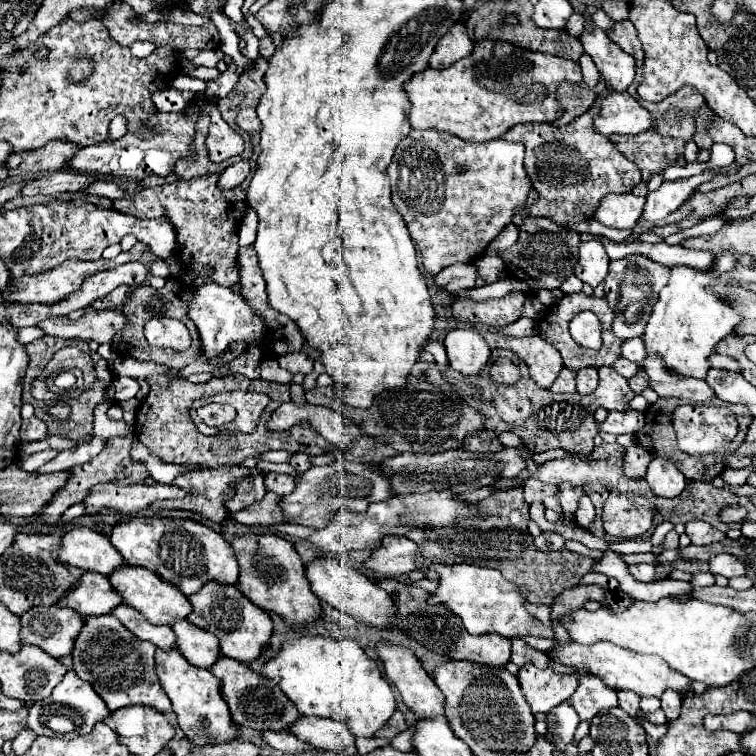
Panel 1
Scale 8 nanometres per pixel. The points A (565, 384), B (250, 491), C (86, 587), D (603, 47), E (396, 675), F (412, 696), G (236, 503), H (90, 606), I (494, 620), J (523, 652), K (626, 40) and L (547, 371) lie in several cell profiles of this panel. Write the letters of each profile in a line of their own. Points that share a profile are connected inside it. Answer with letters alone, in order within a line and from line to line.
A
B G
C H
D
E F
I
J
K
L

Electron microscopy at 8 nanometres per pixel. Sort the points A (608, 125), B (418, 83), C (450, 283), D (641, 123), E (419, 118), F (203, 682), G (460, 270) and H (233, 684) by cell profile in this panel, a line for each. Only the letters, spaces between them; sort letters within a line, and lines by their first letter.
A D
B E
C G
F
H

